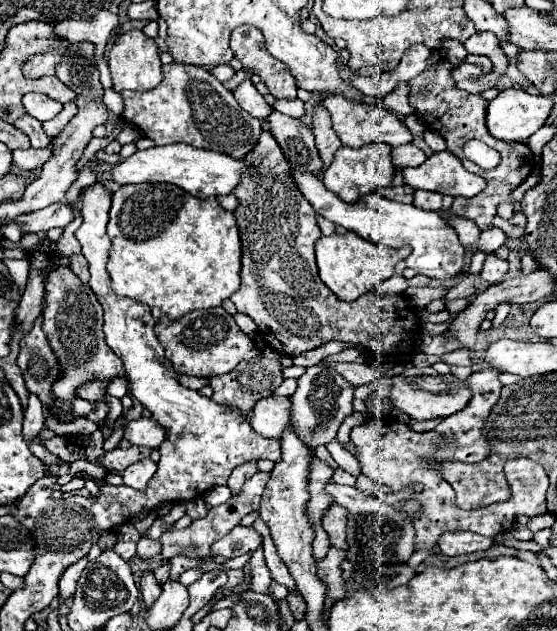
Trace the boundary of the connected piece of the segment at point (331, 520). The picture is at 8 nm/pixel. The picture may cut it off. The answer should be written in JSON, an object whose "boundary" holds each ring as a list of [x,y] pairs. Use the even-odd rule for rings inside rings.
{"boundary":[[[330,505],[328,511],[322,517],[322,527],[330,537],[330,545],[332,547],[340,547],[340,549],[348,549],[348,541],[346,541],[346,519],[348,519],[348,509],[342,509],[340,505]]]}

